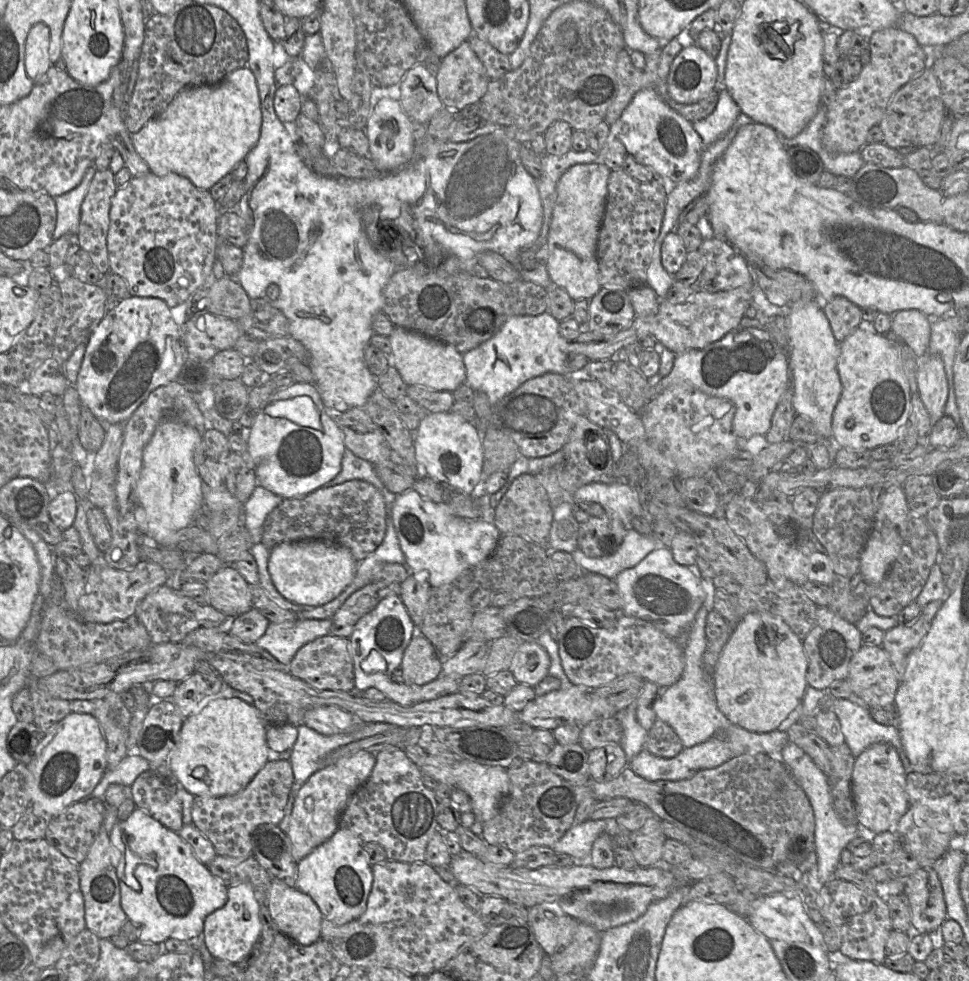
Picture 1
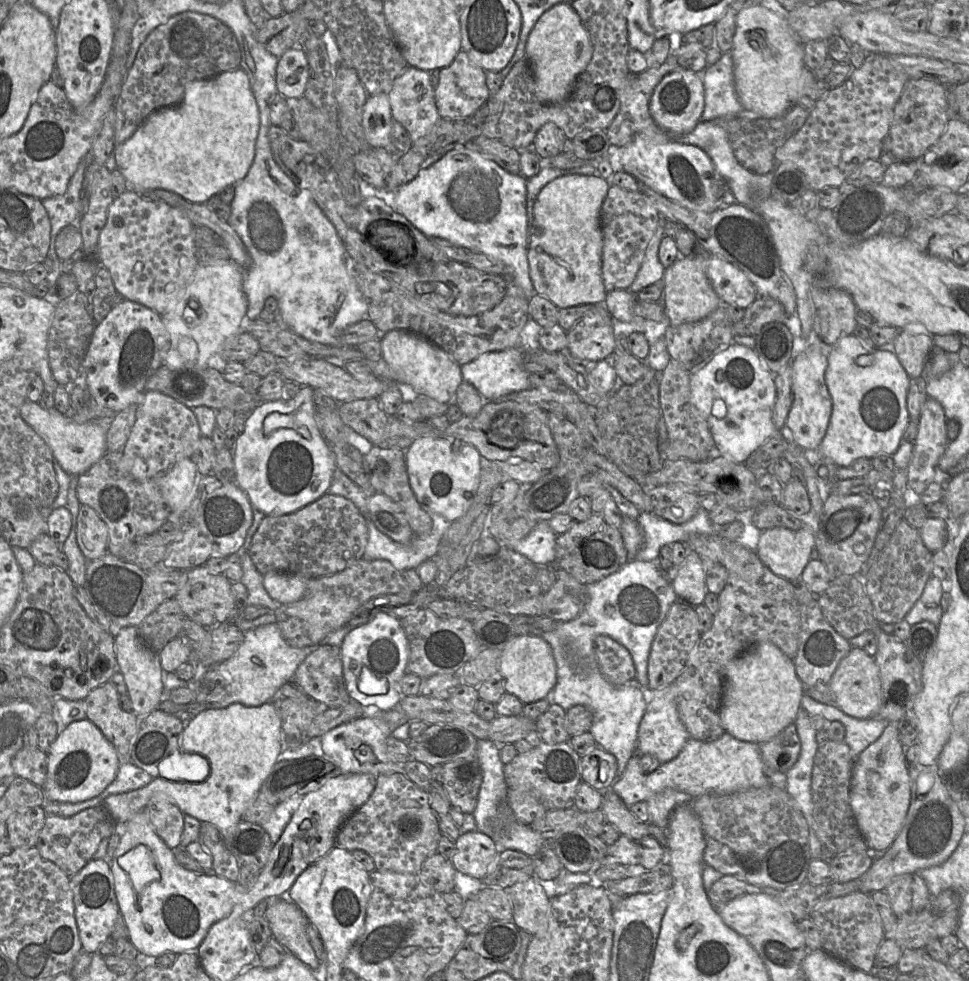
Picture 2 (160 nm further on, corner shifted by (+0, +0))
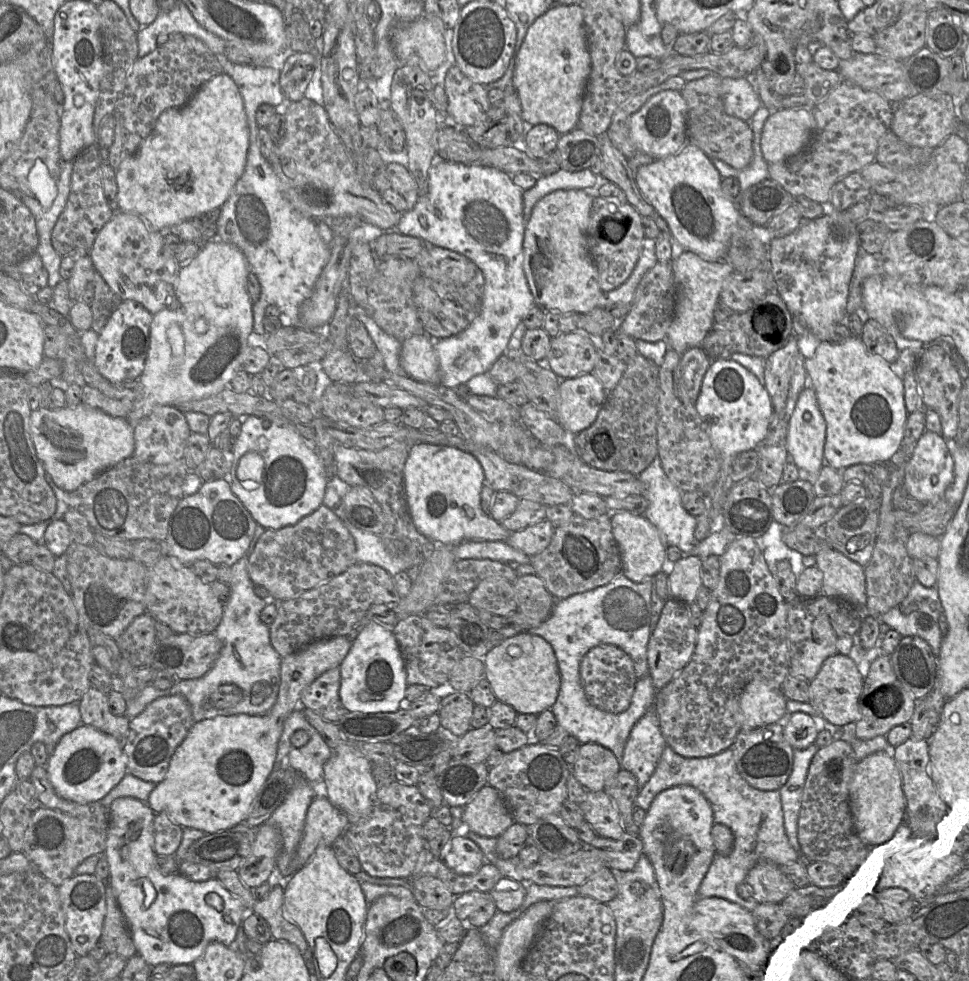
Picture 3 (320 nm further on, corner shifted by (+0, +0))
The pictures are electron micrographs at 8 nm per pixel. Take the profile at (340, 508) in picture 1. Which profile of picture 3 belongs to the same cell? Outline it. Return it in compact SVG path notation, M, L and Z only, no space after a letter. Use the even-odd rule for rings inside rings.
M325 505L294 525L266 529L248 561L248 574L255 586L264 587L277 603L294 599L344 572L355 560L356 545L342 519Z

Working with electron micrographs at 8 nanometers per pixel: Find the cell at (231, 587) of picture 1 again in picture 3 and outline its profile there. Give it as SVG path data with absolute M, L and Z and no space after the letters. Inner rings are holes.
M165 554L148 566L146 612L176 634L214 633L223 617L224 602L214 594L210 585L204 583L189 565L183 565Z

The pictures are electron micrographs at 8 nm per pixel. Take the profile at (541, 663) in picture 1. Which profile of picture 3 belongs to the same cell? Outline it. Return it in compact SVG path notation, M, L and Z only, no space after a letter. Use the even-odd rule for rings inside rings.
M522 632L493 647L484 657L485 678L498 701L513 707L517 713L539 715L555 704L560 689L560 672L551 645L541 636Z

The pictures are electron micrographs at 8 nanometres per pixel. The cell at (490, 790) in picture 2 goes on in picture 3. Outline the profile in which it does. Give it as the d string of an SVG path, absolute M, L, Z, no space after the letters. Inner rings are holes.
M462 824L459 828L451 834L455 836L466 836L474 841L481 849L485 856L485 860L491 860L498 868L500 873L505 877L504 879L512 879L517 882L526 884L538 884L547 886L579 886L591 878L601 869L607 867L605 861L602 859L602 850L594 847L584 847L577 852L570 854L563 858L549 858L542 856L541 859L533 866L524 866L520 863L518 857L503 859L496 855L497 838L489 838L477 835L469 831L468 827Z

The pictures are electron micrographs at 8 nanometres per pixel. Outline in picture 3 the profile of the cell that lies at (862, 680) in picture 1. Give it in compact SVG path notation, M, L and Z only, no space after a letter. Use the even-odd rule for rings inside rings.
M836 653L823 662L815 678L809 682L808 703L829 724L829 727L839 729L856 723L861 718L859 699L864 681L852 658L849 655Z

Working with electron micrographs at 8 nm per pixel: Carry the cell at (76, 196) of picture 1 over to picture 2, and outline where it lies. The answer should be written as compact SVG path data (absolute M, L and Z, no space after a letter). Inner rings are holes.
M84 157L70 179L66 192L61 196L42 200L42 204L48 213L51 223L50 247L47 256L53 261L52 270L49 271L47 276L50 289L56 287L57 280L62 274L62 260L58 257L55 249L56 237L64 227L73 222L77 223L77 215L80 212L82 196L82 182L86 168L87 157Z

